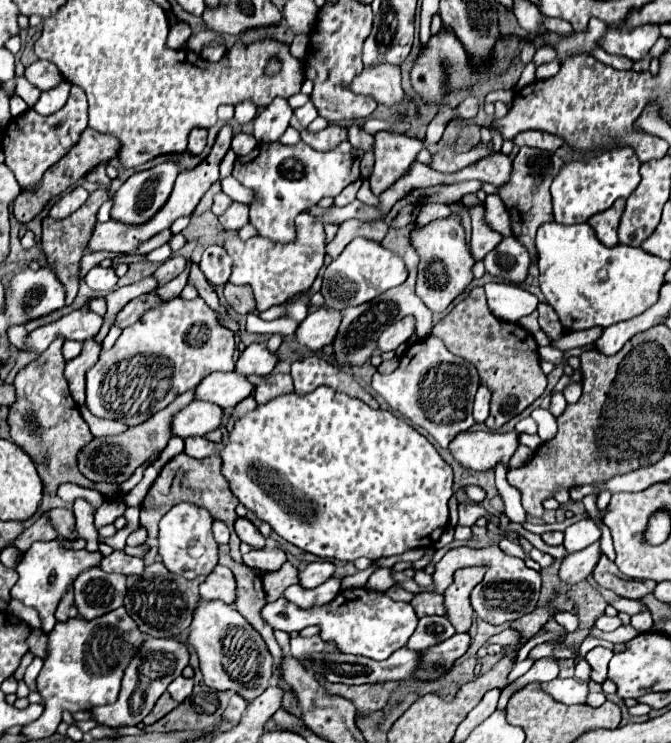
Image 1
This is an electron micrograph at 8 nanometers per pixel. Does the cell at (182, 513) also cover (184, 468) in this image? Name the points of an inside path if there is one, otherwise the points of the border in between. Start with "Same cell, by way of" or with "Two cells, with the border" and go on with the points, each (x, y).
Two cells, with the border (157, 544), (159, 522), (174, 505), (183, 502), (196, 504), (206, 508), (214, 520)

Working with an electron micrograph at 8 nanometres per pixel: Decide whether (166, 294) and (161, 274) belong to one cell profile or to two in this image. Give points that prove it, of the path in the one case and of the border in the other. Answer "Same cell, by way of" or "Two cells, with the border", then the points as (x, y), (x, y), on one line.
Two cells, with the border (160, 286), (163, 286), (172, 281), (173, 279), (177, 278), (186, 268), (188, 260)

